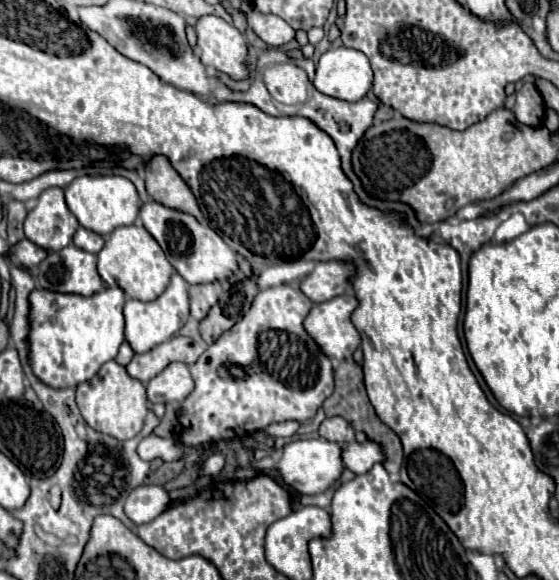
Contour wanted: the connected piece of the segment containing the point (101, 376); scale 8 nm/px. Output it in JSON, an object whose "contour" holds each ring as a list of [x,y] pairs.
{"contour":[[[107,361],[91,381],[77,385],[75,401],[91,429],[111,435],[115,439],[133,439],[135,435],[139,435],[147,415],[145,385],[129,377],[125,367],[119,365],[117,361]]]}

